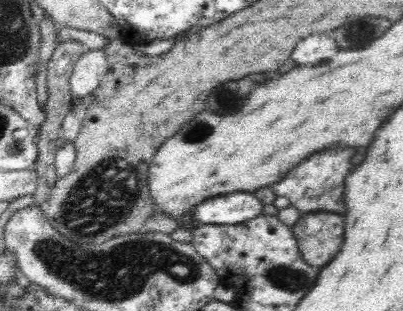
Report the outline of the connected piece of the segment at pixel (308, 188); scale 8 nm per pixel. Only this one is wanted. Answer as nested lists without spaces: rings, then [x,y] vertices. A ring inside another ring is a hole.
[[[329,149],[323,153],[315,153],[309,159],[301,161],[297,167],[285,175],[279,183],[271,185],[275,197],[286,197],[289,205],[298,209],[301,214],[312,214],[316,212],[327,212],[344,216],[345,202],[343,201],[343,179],[353,169],[351,157],[355,155],[355,149]]]

